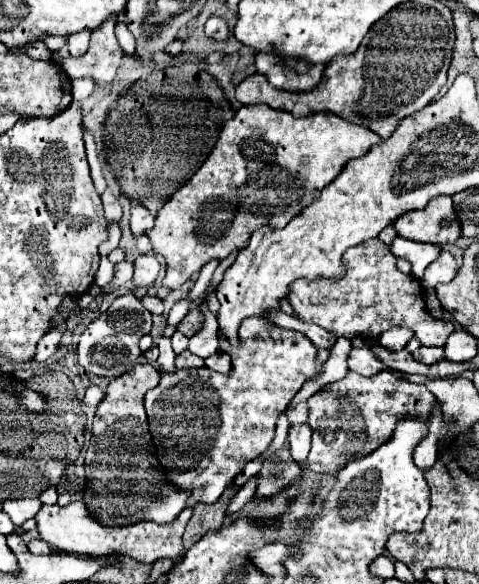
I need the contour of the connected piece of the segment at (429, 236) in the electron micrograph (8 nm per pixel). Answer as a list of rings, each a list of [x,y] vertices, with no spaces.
[[[437,196],[429,200],[425,210],[403,214],[393,224],[399,236],[415,242],[431,244],[455,244],[461,238],[461,222],[457,218],[451,196]]]

